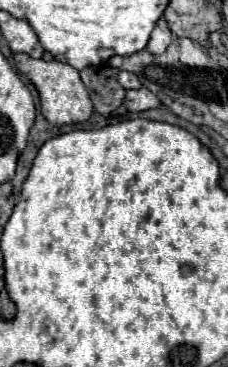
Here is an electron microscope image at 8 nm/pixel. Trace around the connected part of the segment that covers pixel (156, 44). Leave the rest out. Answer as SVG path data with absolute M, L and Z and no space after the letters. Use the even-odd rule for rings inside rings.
M162 17L162 19L158 19L158 23L156 23L156 27L154 27L154 31L152 31L152 35L150 35L150 41L148 41L148 51L150 53L154 53L154 55L158 55L158 53L164 53L166 51L166 47L172 43L172 31L168 29L168 23L166 23L166 19Z

